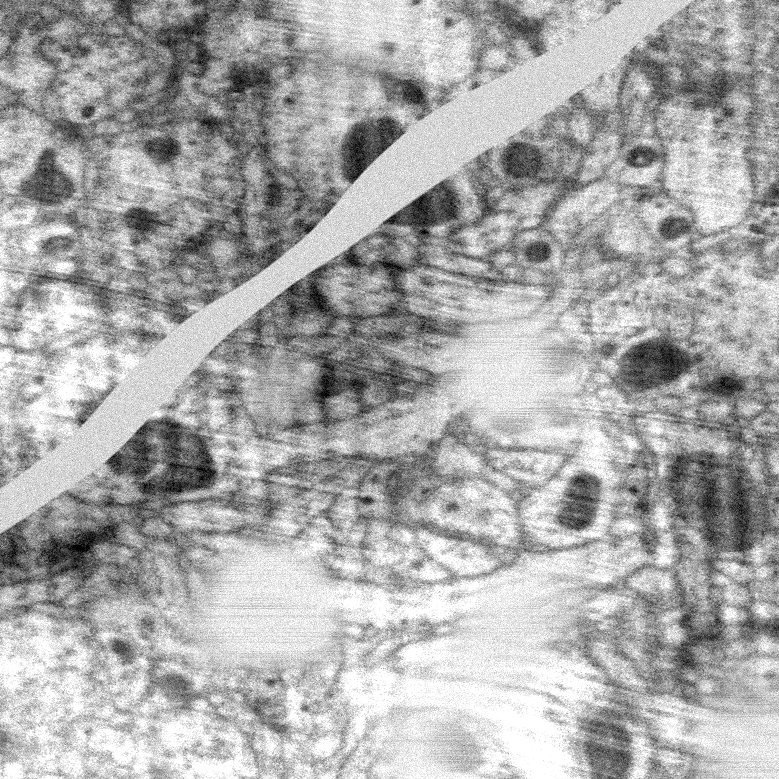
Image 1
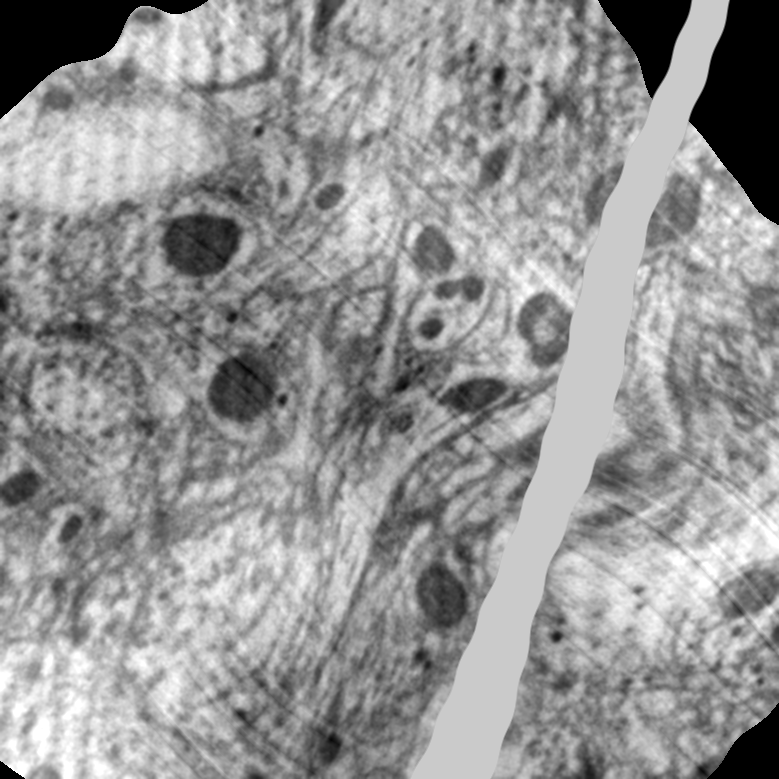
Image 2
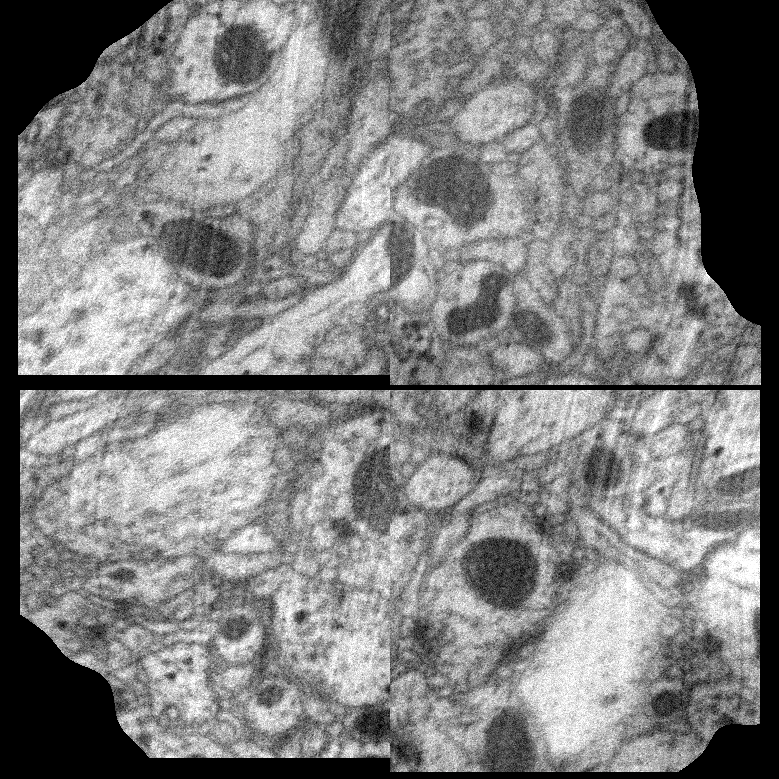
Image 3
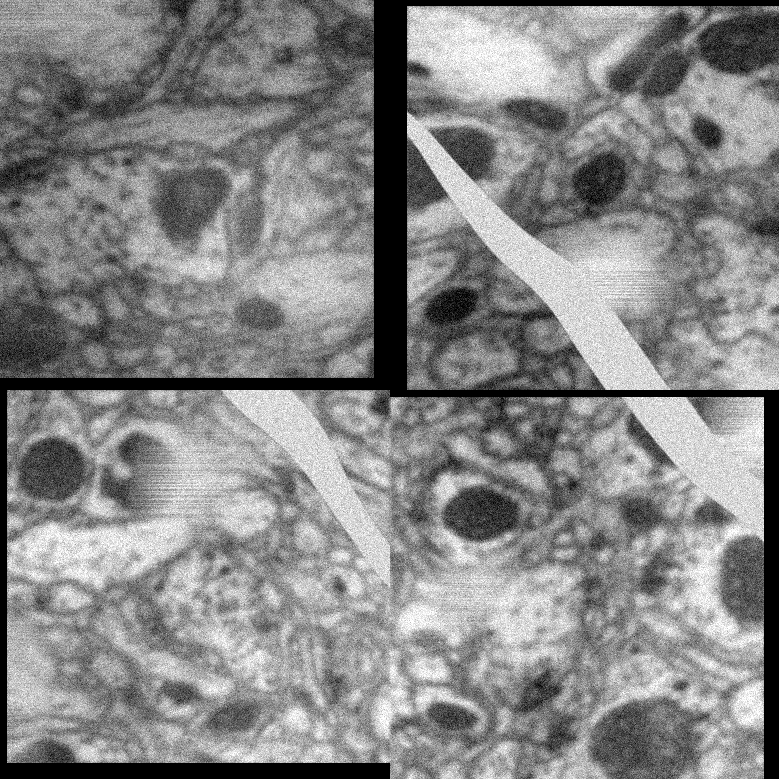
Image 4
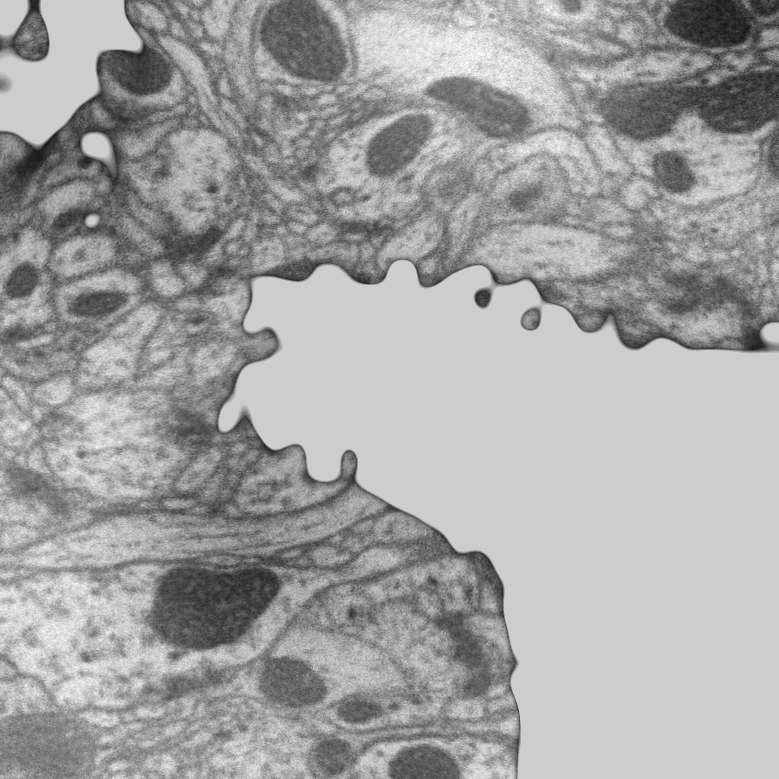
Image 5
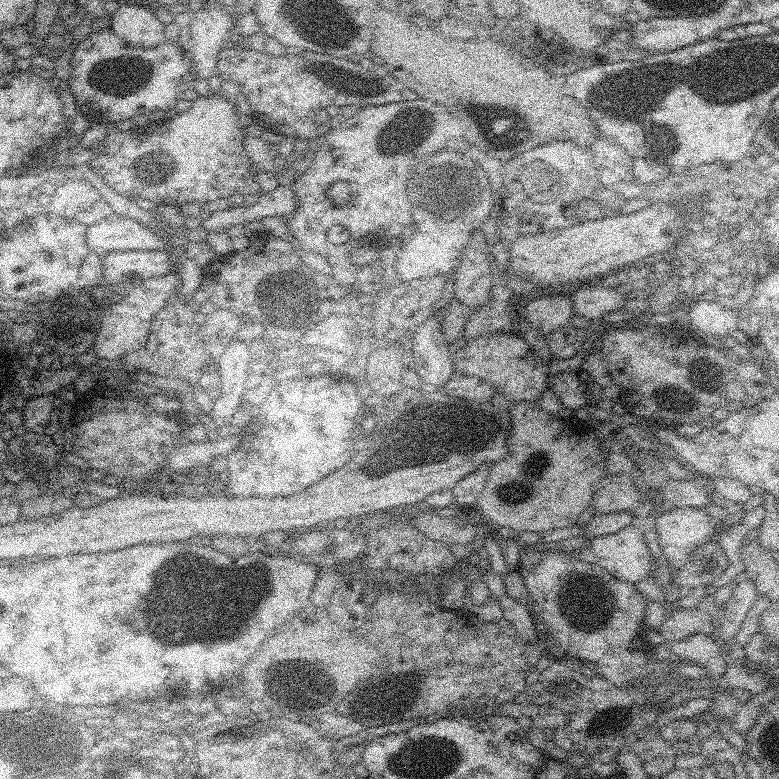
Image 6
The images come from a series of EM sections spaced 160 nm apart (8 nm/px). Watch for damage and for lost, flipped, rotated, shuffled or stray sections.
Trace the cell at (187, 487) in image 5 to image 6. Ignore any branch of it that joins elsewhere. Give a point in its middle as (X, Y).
(234, 366)

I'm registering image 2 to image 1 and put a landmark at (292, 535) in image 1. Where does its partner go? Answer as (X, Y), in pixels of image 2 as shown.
(370, 550)

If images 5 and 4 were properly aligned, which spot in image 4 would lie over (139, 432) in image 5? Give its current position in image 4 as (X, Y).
(127, 11)

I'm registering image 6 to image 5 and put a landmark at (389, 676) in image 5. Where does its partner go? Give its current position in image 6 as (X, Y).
(400, 667)

